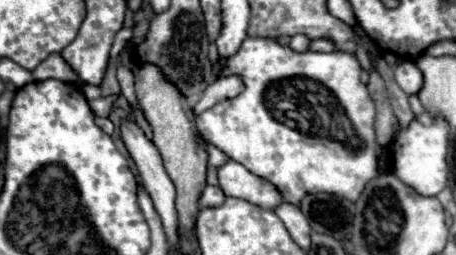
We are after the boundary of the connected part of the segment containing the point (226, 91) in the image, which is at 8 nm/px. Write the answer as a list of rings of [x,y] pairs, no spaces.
[[[227,76],[227,78],[219,78],[213,84],[209,84],[203,92],[203,96],[199,98],[199,102],[193,106],[193,114],[199,116],[201,112],[205,112],[207,108],[227,100],[227,98],[235,98],[239,92],[243,90],[241,78],[239,76]]]

